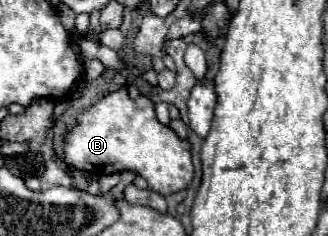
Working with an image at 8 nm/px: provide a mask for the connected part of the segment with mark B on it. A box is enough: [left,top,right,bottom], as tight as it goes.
[64,86,194,196]

